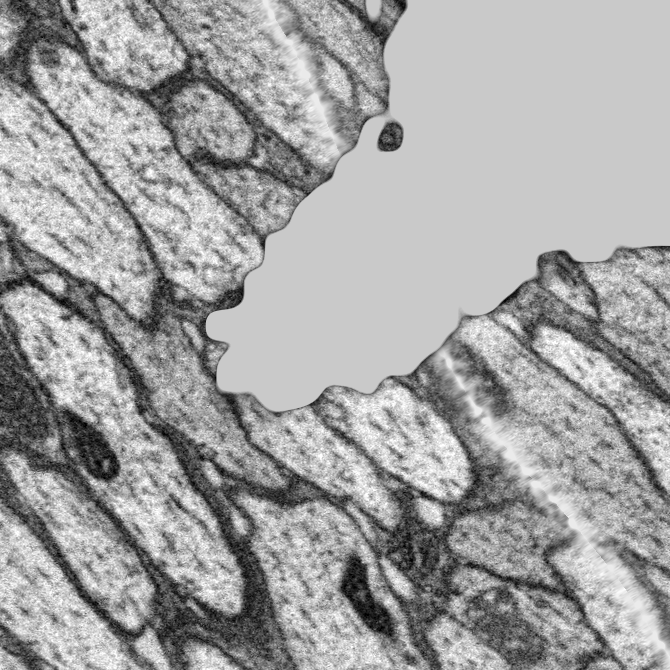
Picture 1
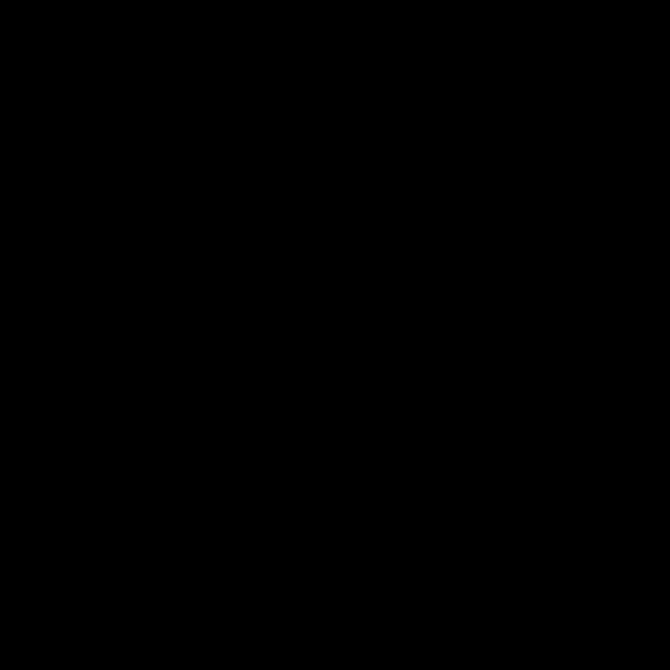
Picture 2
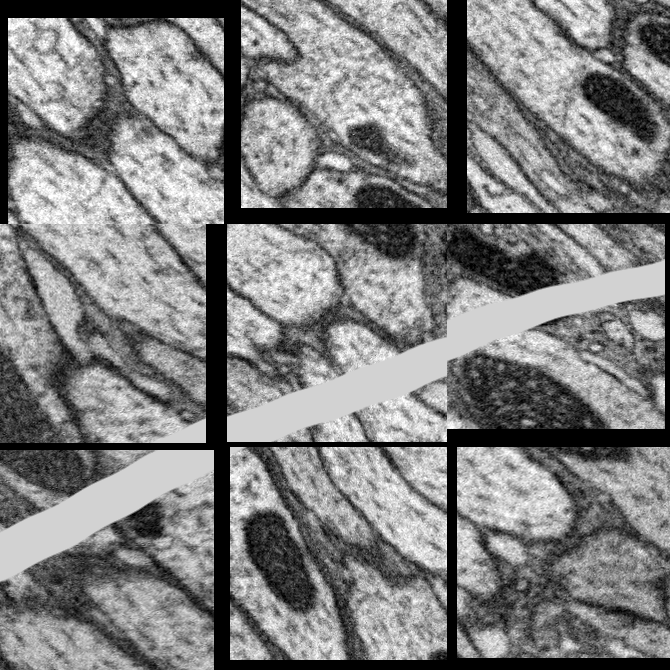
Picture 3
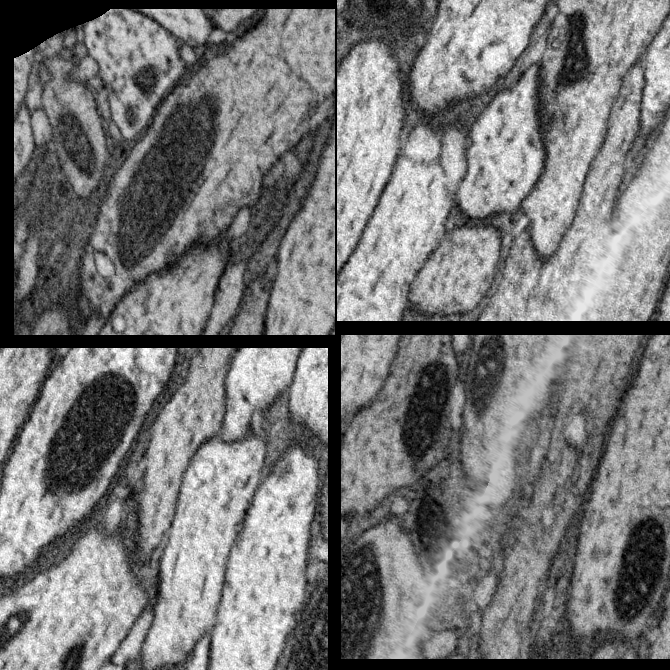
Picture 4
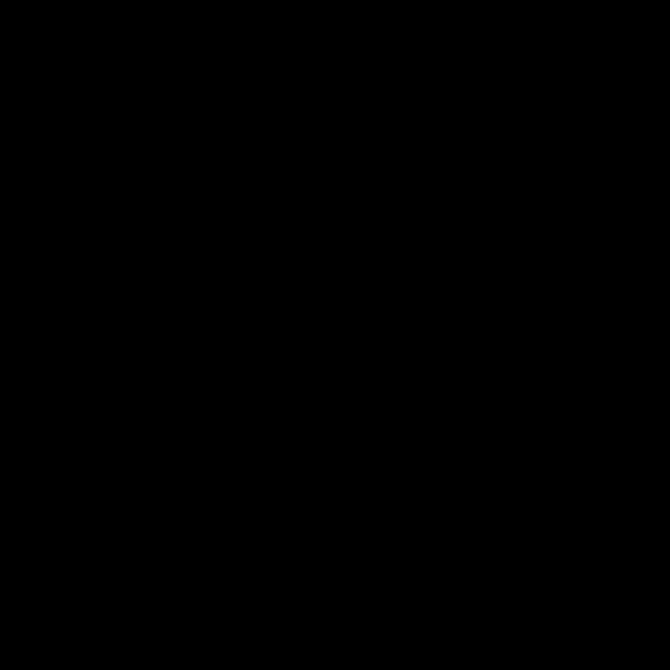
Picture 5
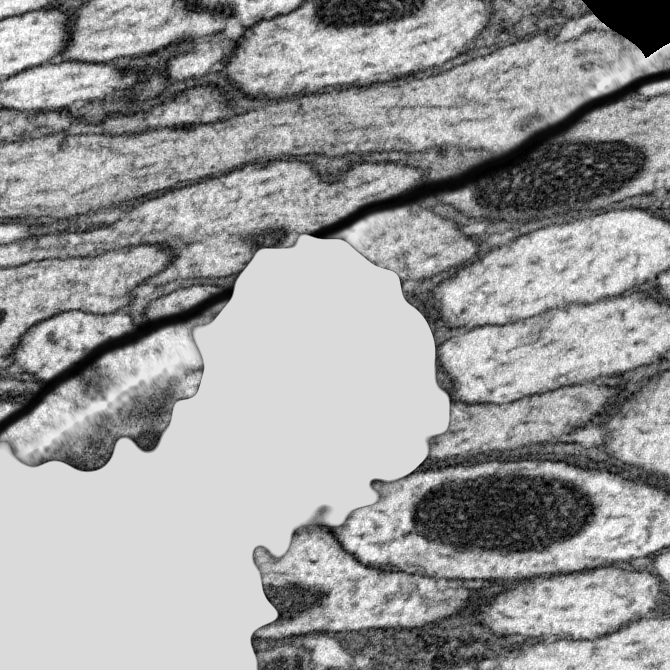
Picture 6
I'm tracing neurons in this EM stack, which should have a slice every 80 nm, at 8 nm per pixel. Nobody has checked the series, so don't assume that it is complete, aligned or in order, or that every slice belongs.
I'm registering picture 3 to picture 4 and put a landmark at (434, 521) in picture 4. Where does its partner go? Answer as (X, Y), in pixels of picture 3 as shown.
(477, 259)

